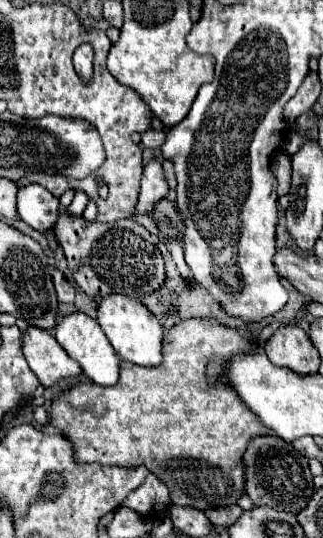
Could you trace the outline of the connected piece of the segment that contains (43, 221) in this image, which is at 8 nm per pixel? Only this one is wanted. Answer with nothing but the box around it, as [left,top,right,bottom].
[17,183,61,233]

